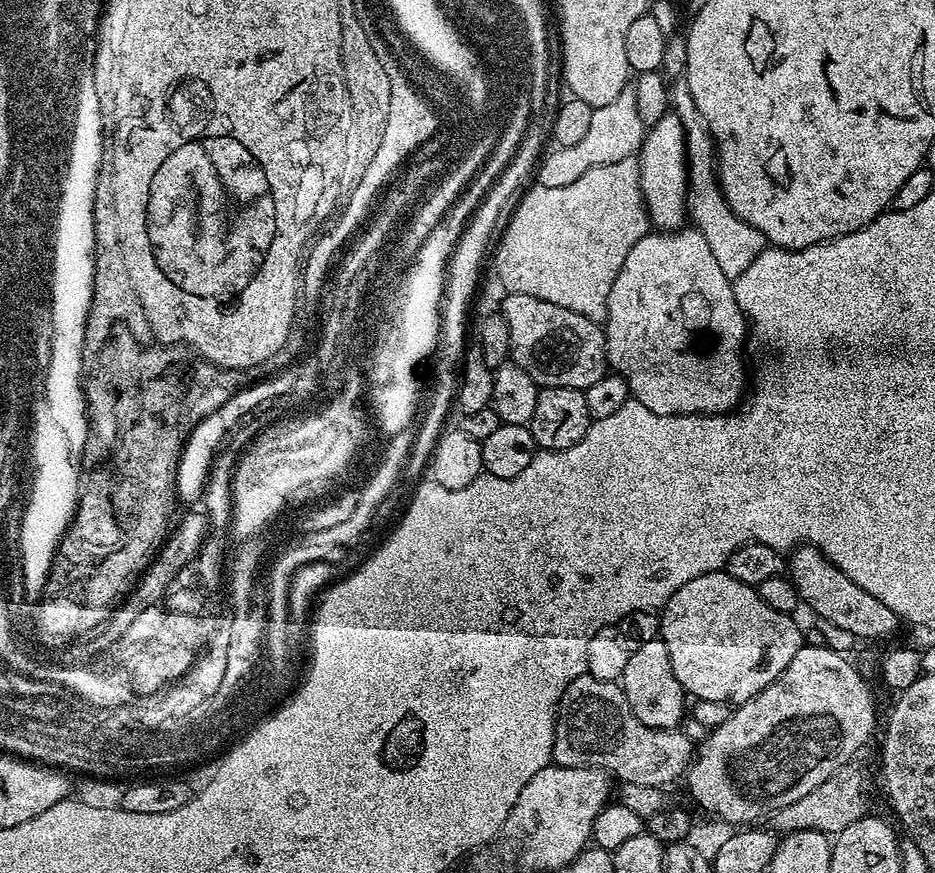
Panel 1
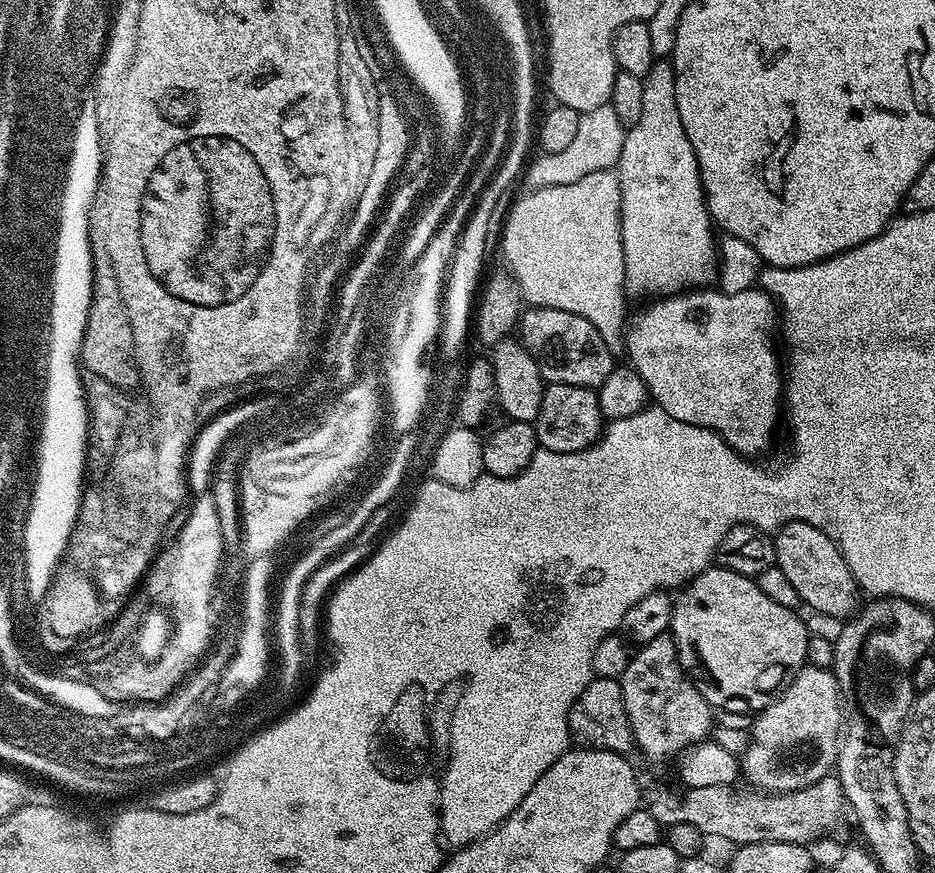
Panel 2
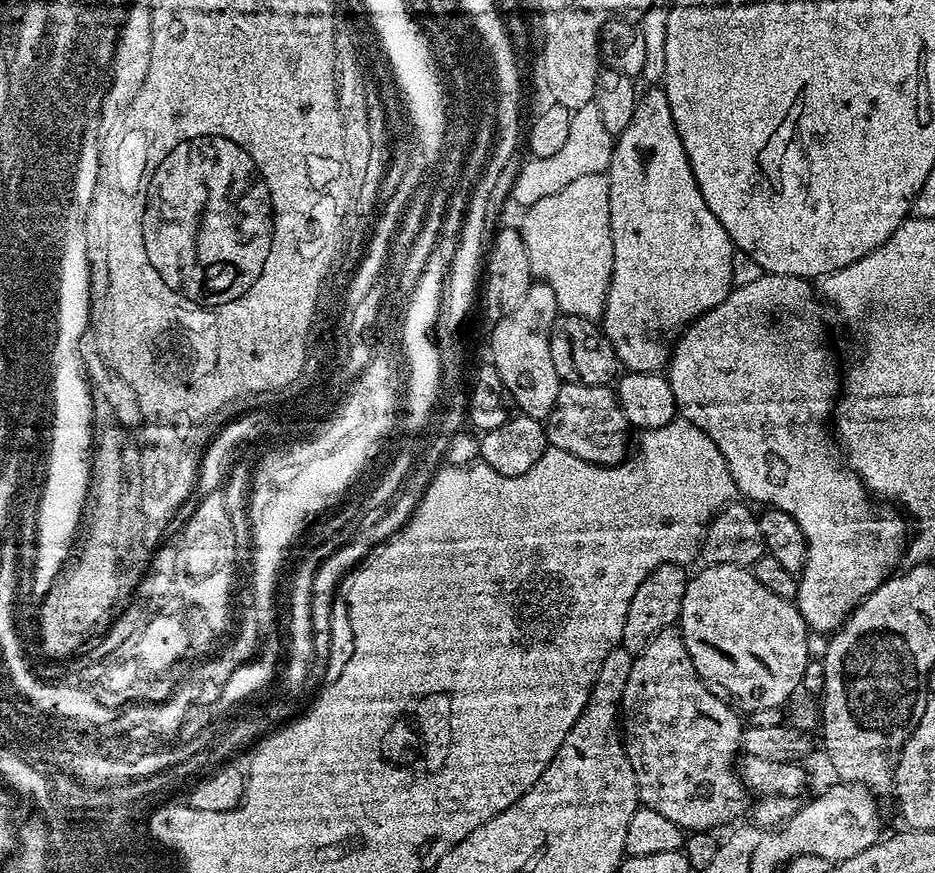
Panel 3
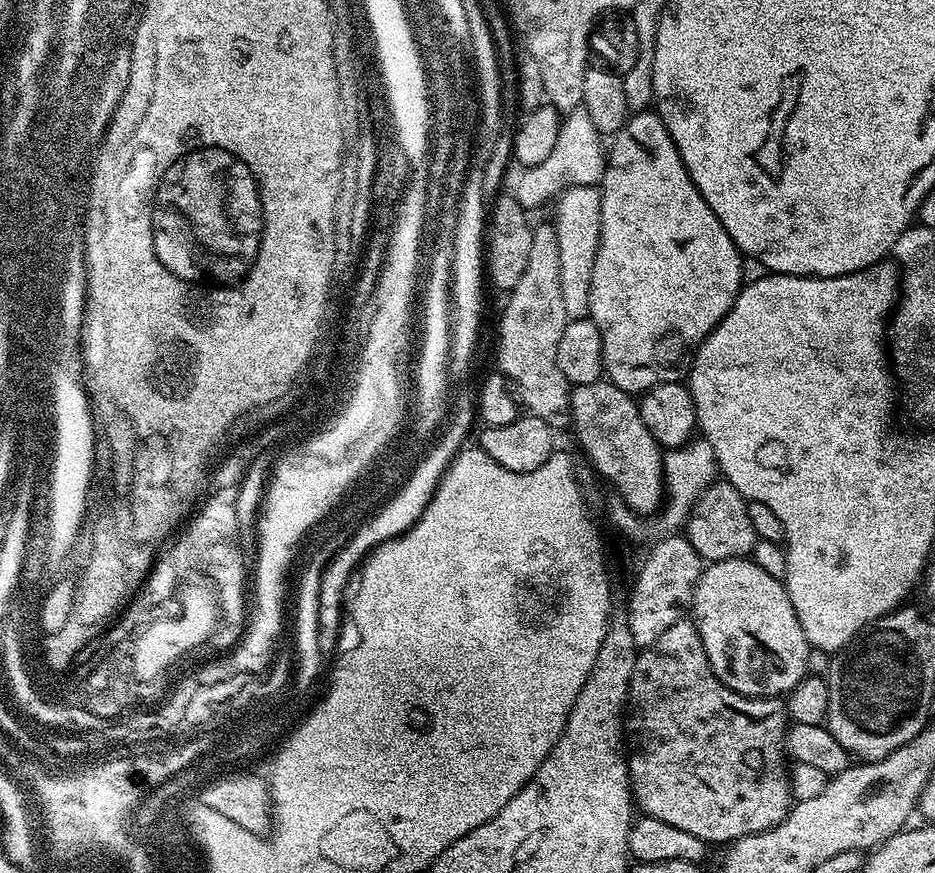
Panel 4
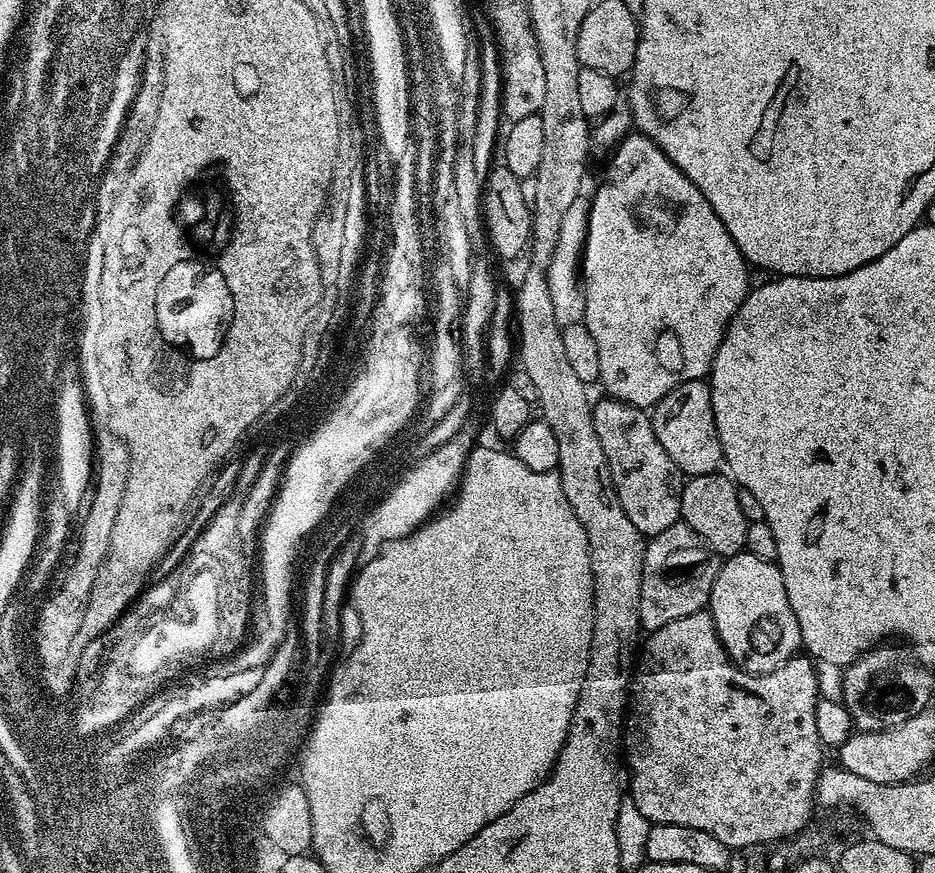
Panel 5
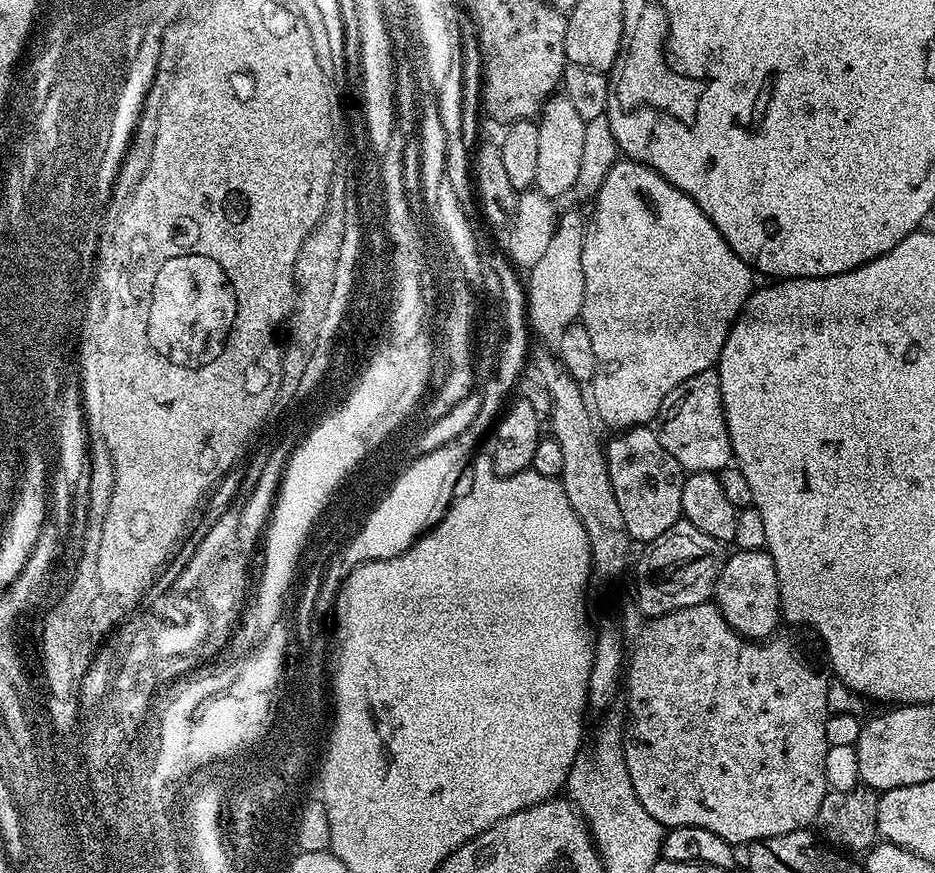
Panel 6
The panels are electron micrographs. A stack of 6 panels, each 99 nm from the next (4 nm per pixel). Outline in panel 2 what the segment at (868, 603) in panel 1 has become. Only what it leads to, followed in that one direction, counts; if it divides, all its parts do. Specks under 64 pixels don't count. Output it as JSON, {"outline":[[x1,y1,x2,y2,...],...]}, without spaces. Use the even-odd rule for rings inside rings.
{"outline":[[787,520,782,527,775,529,772,545,776,555,775,564,786,573,805,605,809,604,824,616,848,618,857,611,858,585,844,560,844,553,825,529,817,528,809,520]]}

